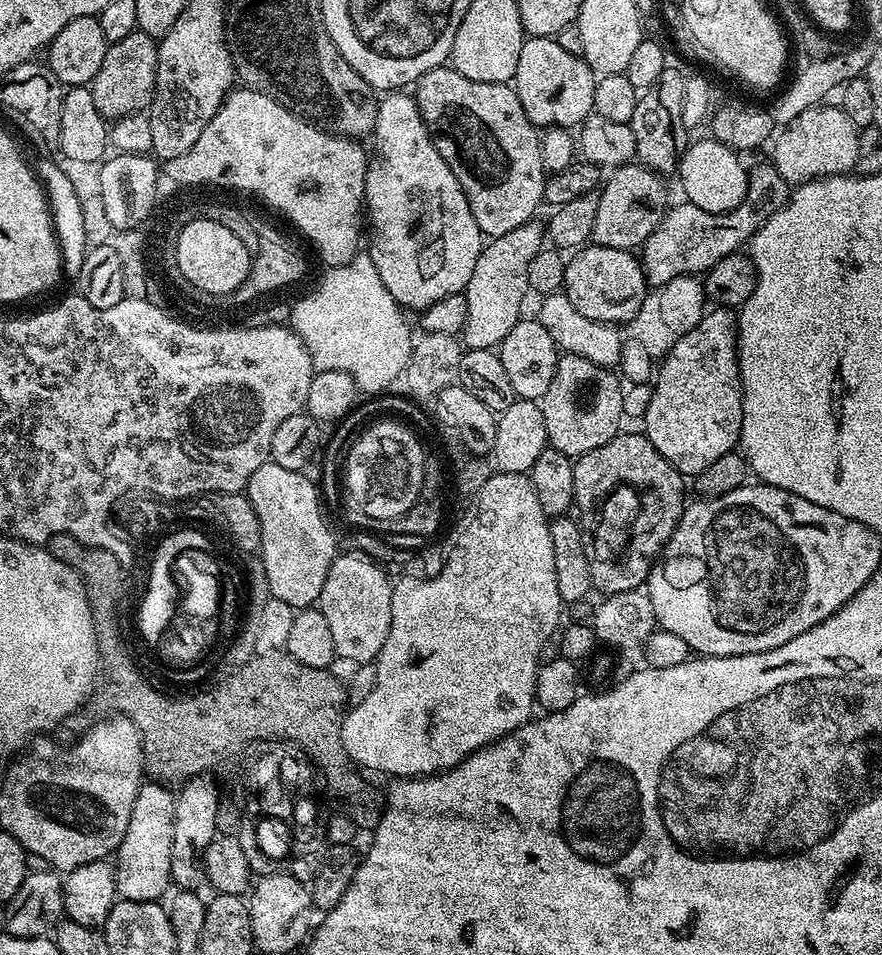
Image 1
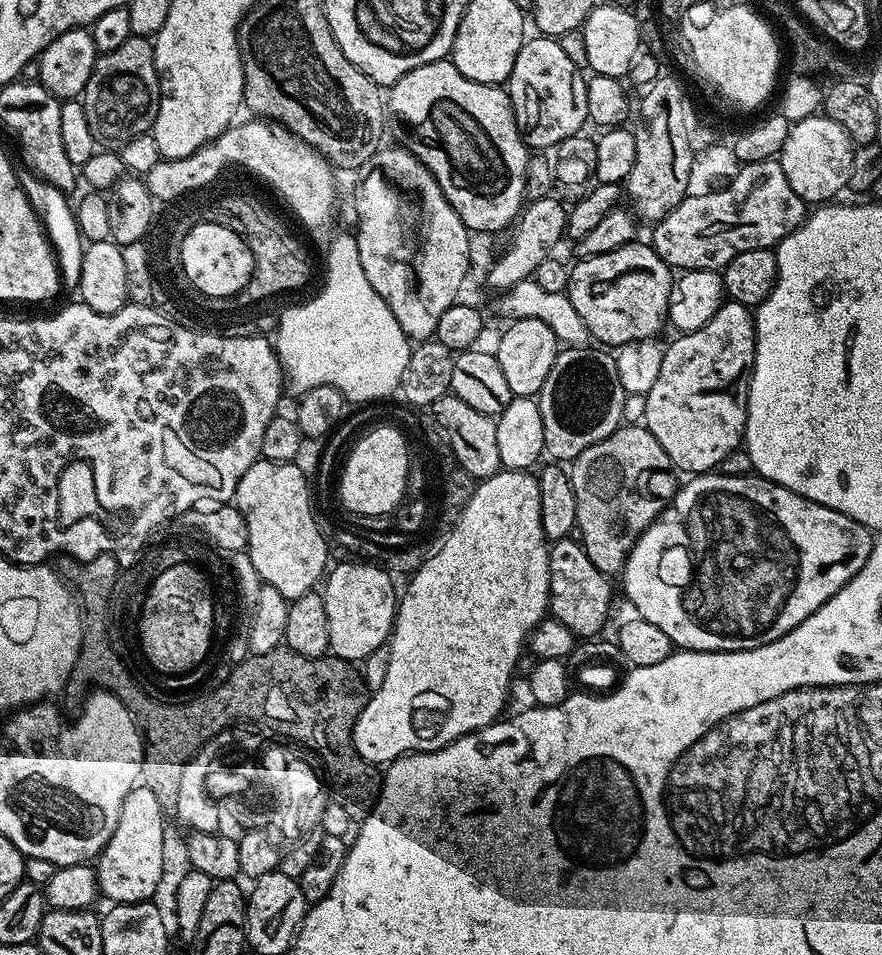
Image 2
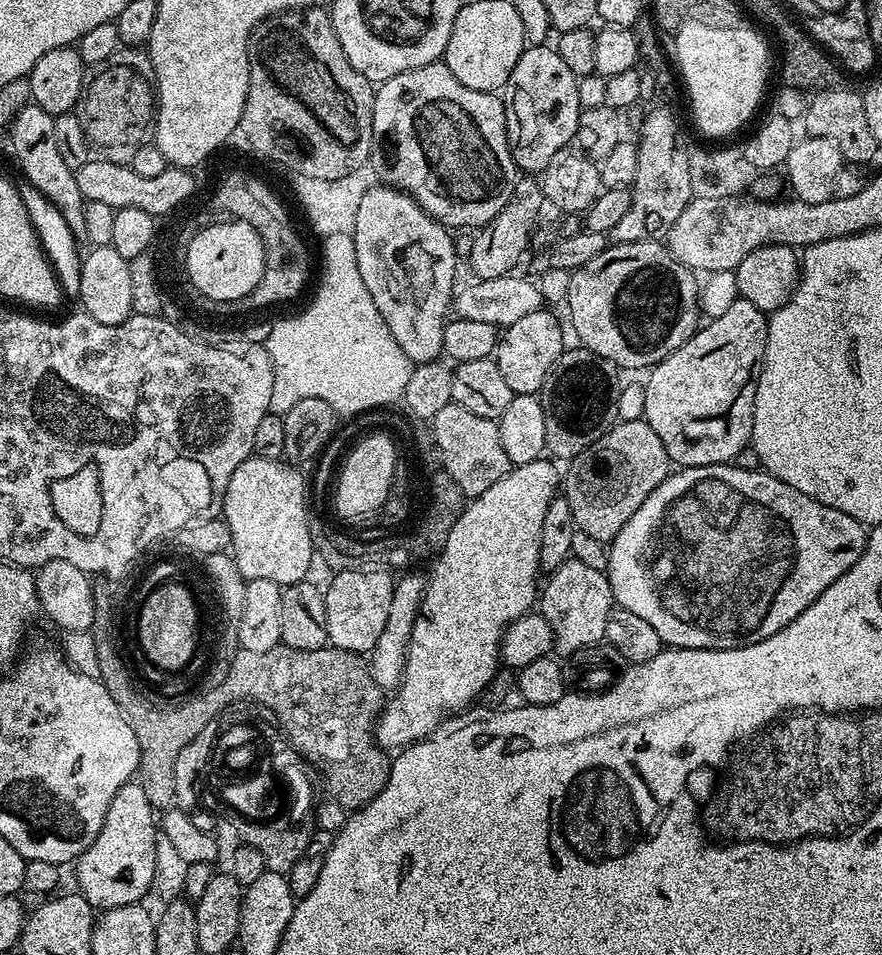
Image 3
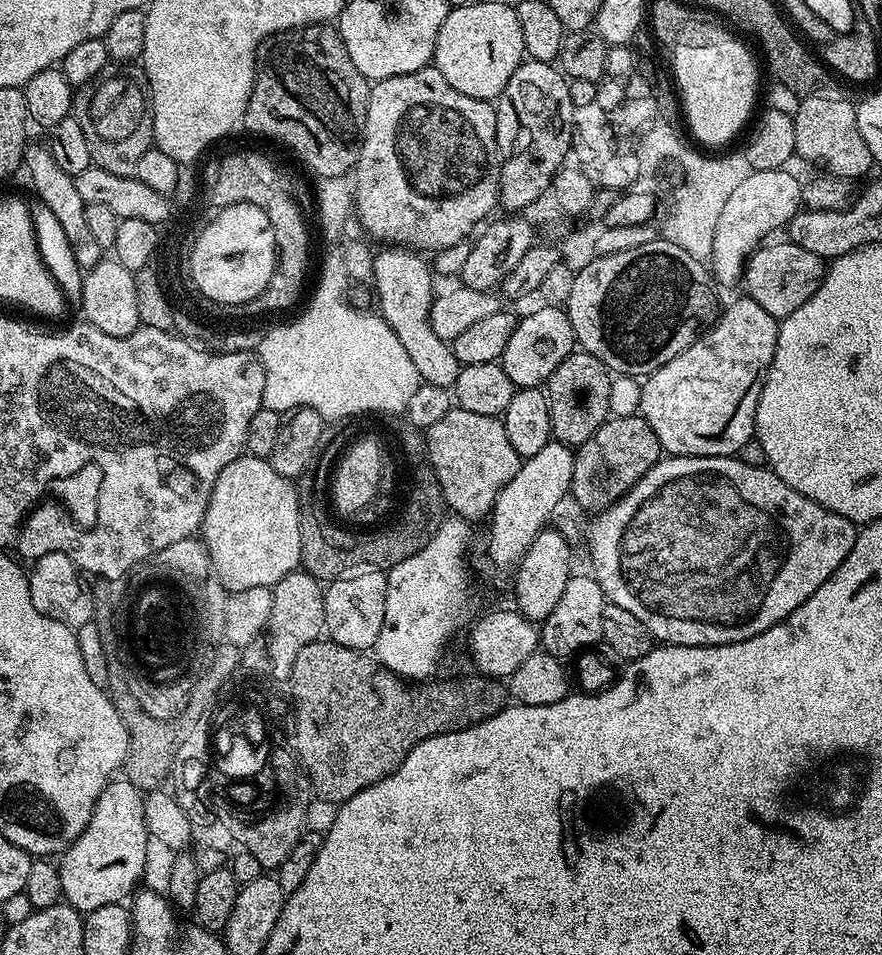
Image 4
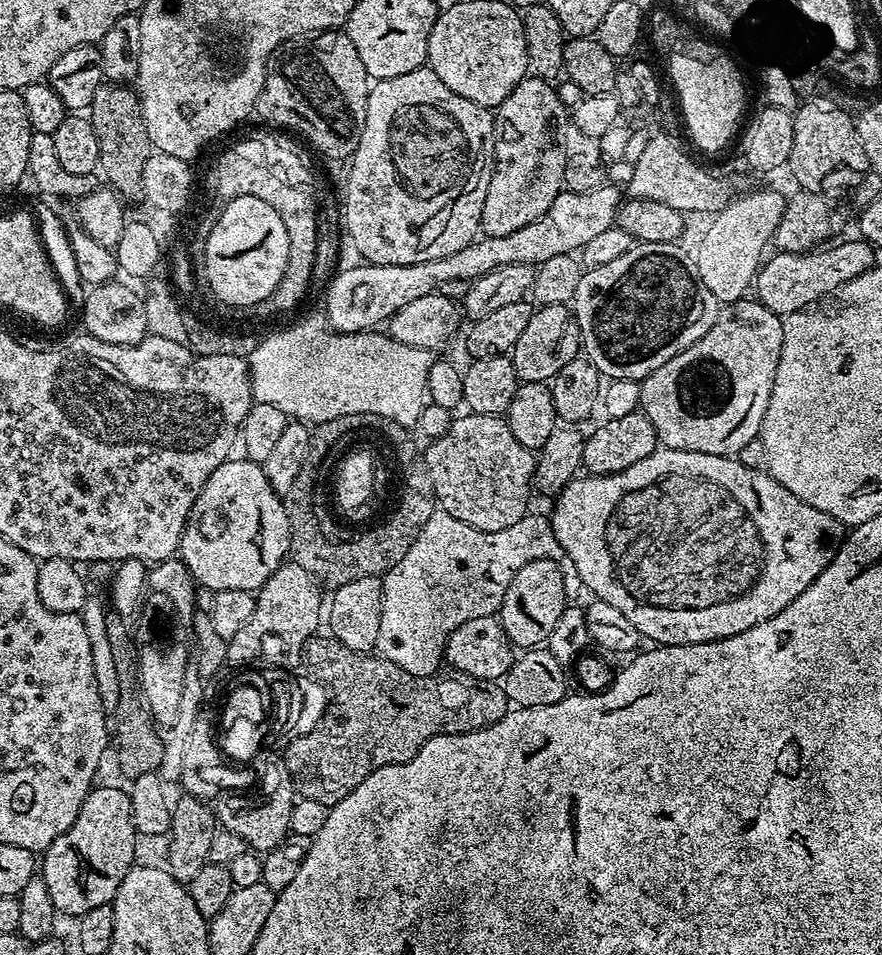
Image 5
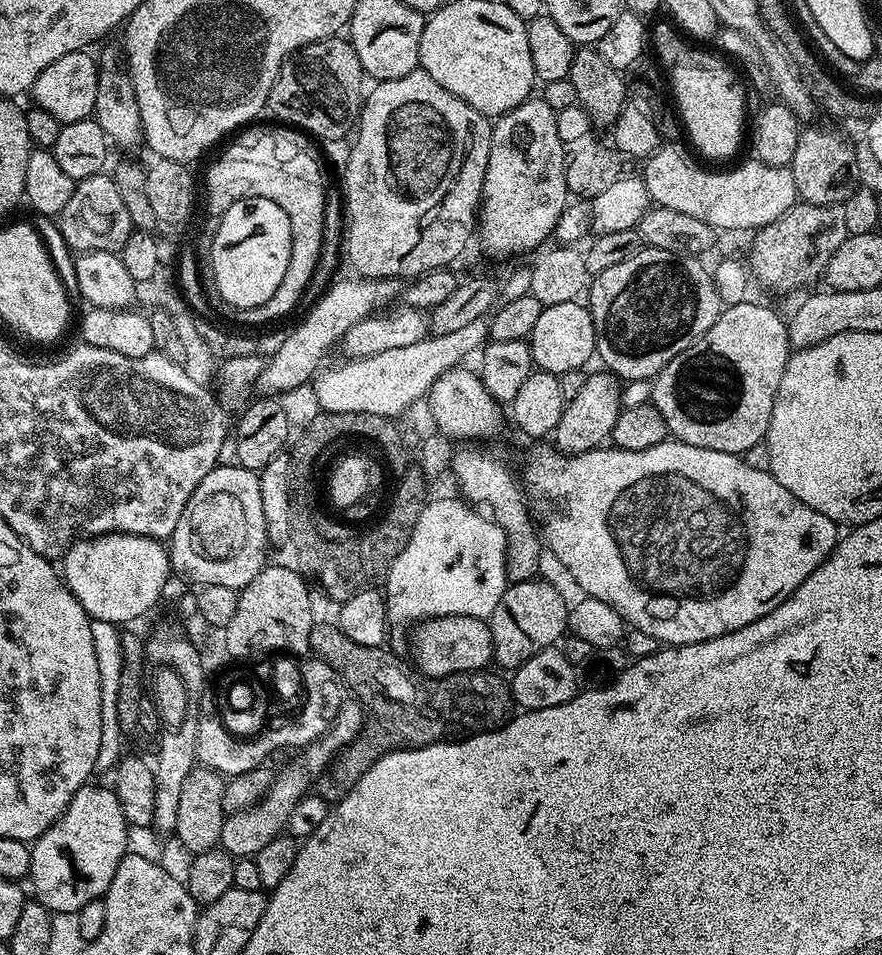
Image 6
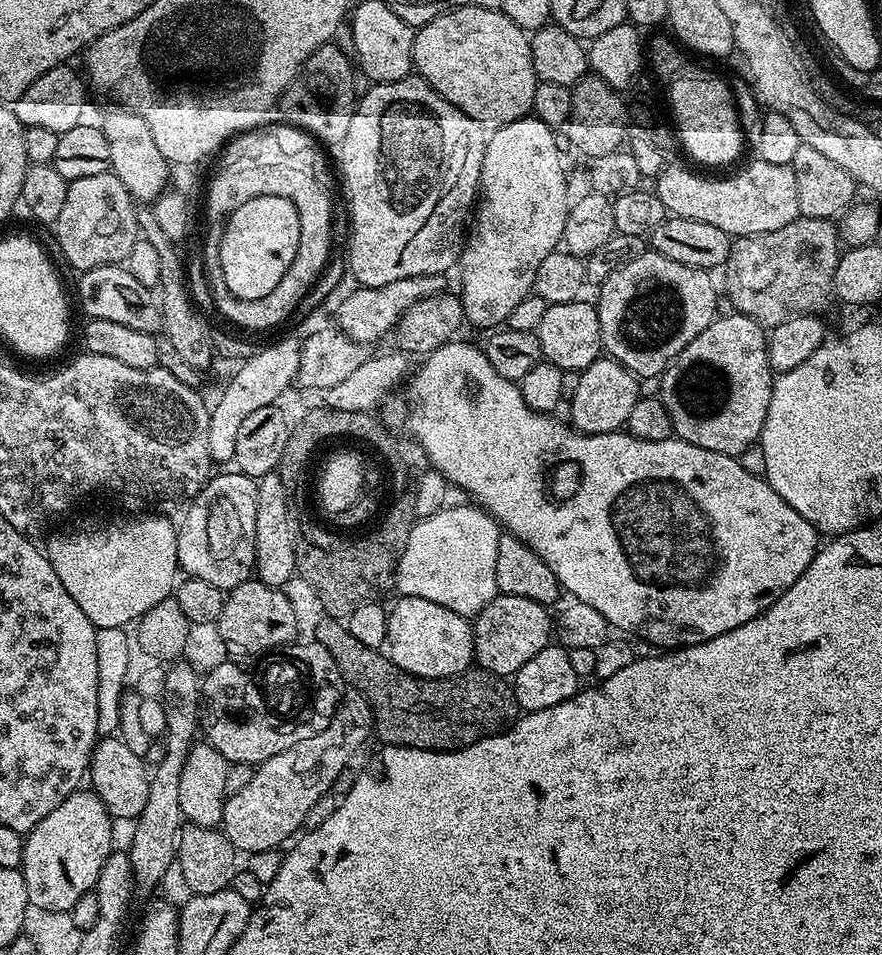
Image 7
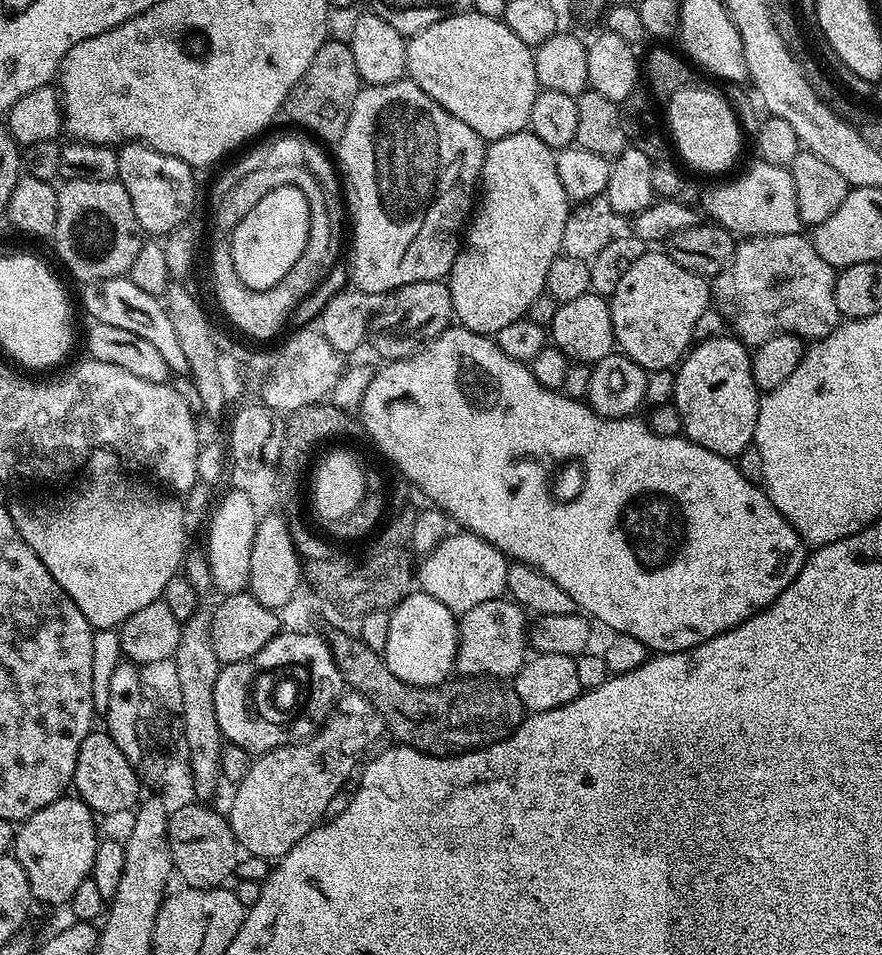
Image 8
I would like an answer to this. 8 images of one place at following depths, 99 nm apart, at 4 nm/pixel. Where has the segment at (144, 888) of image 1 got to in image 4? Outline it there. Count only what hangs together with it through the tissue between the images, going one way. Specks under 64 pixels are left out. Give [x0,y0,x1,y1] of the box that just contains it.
[59,778,148,914]

